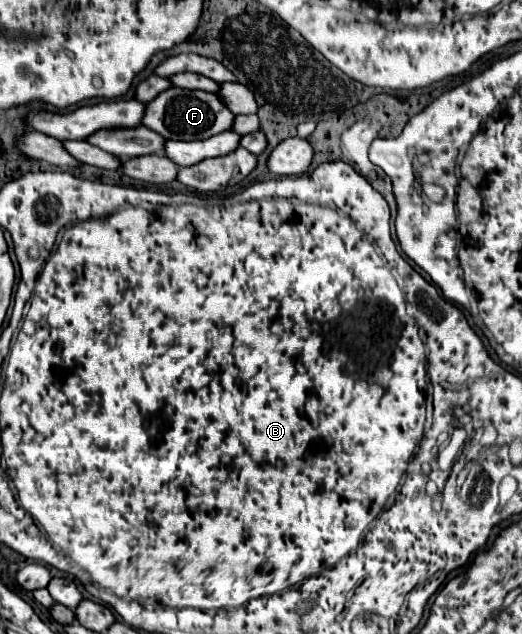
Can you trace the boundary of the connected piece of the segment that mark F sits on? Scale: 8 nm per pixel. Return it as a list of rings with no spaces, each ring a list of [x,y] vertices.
[[[171,87],[169,91],[163,91],[157,99],[153,99],[143,117],[143,125],[157,131],[165,139],[175,139],[175,141],[195,141],[195,139],[209,139],[217,133],[231,131],[235,123],[235,115],[227,109],[227,105],[217,99],[215,93],[207,91],[189,91],[189,89],[179,89]]]

